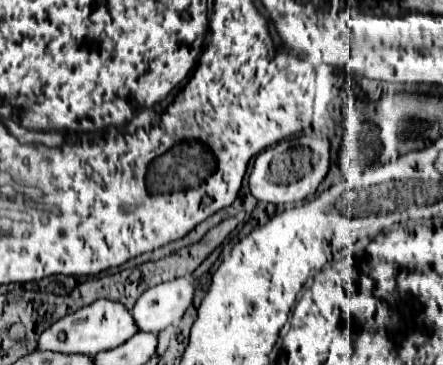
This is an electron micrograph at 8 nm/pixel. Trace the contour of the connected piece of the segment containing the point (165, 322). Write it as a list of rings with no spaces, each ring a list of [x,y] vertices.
[[[177,278],[145,290],[135,302],[131,314],[139,332],[161,332],[177,324],[193,302],[193,278]]]

